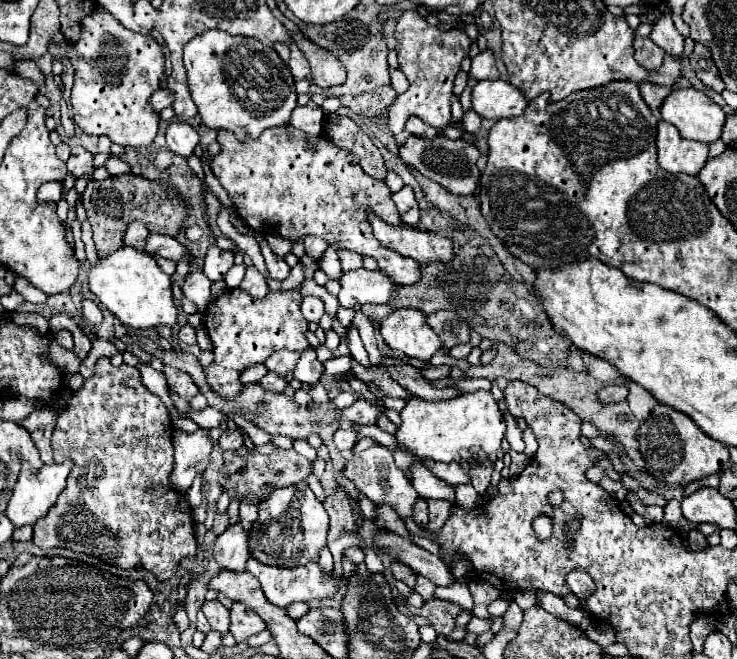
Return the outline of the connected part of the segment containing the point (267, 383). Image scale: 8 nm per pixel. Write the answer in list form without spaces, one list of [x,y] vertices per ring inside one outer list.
[[[268,372],[268,374],[262,378],[260,384],[262,384],[266,390],[272,390],[272,392],[284,392],[284,388],[288,386],[288,380],[286,380],[286,378],[280,378],[280,376],[272,374],[272,372]]]

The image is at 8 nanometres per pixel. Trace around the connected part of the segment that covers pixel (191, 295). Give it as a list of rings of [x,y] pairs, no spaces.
[[[190,272],[182,284],[182,292],[188,300],[192,300],[200,312],[206,310],[206,304],[210,304],[210,280],[204,272]]]

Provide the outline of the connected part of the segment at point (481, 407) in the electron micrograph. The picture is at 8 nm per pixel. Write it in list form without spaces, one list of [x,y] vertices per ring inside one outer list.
[[[484,390],[474,394],[460,394],[452,400],[440,402],[414,398],[404,406],[400,416],[402,424],[394,434],[398,448],[432,462],[460,462],[460,450],[468,450],[472,446],[480,446],[484,452],[492,454],[500,448],[500,442],[506,432],[498,402],[492,398],[490,392]]]

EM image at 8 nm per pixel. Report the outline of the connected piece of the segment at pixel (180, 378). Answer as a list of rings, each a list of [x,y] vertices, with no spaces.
[[[164,366],[164,374],[166,374],[166,382],[170,390],[174,390],[178,396],[190,400],[198,394],[198,386],[192,382],[192,378],[186,372],[172,366]]]

